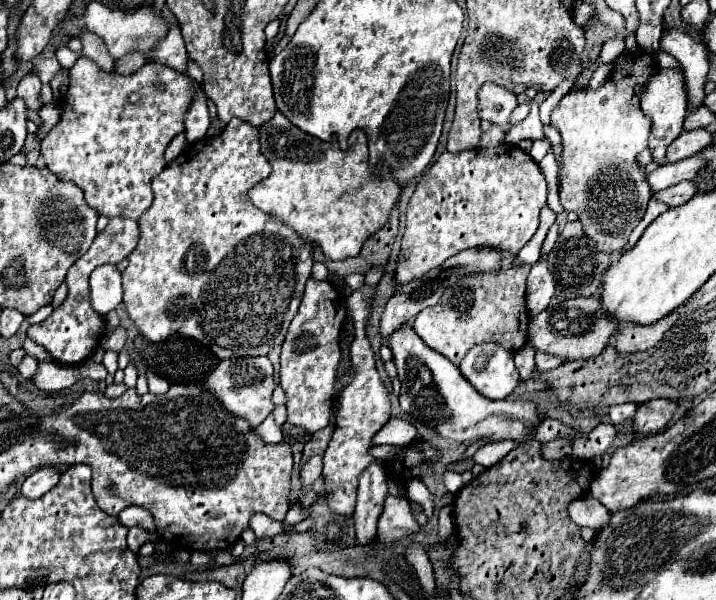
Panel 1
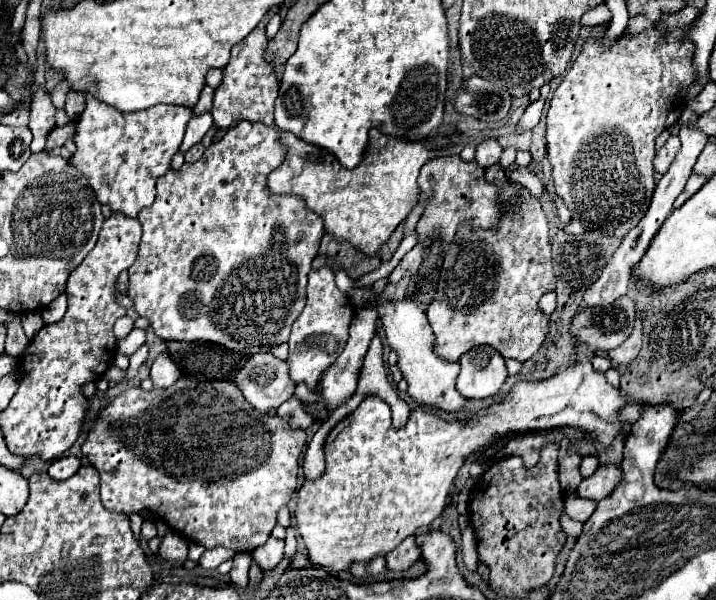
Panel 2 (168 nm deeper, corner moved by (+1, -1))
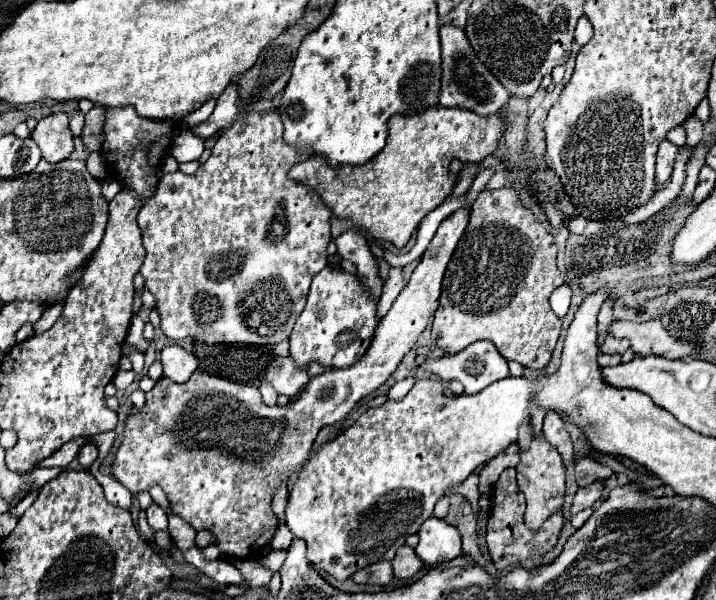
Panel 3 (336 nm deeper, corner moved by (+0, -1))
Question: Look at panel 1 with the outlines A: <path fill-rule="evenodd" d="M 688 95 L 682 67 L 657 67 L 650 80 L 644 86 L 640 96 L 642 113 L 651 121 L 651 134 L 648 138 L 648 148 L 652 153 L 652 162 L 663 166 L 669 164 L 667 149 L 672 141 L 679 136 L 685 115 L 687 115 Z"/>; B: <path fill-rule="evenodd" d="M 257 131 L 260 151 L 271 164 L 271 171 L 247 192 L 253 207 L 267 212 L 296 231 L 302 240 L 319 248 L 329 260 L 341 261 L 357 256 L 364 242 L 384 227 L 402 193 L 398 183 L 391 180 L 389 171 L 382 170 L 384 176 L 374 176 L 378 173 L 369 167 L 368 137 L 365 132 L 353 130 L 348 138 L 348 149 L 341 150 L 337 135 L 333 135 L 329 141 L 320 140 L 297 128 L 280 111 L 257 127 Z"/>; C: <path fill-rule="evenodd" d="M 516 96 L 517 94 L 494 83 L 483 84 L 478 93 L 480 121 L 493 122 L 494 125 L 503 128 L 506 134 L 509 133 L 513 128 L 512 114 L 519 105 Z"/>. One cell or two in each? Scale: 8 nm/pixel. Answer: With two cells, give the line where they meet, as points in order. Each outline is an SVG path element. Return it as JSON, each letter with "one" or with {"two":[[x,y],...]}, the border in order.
{"A":"one","B":"one","C":"one"}

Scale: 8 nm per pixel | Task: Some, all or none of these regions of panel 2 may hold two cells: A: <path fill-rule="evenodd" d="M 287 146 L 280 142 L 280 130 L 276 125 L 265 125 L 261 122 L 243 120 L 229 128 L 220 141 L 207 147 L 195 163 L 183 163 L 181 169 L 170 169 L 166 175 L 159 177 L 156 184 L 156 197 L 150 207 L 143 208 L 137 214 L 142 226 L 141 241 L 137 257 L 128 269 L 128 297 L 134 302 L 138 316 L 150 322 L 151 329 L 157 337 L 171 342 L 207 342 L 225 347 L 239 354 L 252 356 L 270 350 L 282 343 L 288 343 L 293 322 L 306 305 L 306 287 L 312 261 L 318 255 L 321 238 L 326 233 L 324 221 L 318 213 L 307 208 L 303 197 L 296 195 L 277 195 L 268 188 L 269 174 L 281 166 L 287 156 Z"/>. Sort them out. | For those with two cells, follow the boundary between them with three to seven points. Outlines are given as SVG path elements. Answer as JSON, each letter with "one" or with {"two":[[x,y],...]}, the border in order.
{"A":"one"}

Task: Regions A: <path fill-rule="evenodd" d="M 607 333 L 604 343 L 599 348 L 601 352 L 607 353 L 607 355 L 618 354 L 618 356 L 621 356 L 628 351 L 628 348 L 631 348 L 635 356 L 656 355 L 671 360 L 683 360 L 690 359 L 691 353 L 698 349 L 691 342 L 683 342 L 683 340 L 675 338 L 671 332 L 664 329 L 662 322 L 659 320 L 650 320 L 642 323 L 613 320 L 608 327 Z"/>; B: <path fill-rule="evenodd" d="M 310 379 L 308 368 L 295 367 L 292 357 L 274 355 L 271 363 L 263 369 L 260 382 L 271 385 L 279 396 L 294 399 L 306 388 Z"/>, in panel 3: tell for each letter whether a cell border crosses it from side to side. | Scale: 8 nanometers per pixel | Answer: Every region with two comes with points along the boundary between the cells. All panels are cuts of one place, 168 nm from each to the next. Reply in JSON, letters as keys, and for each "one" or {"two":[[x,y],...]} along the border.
{"A":{"two":[[608,335],[624,338],[630,347]]},"B":"one"}

